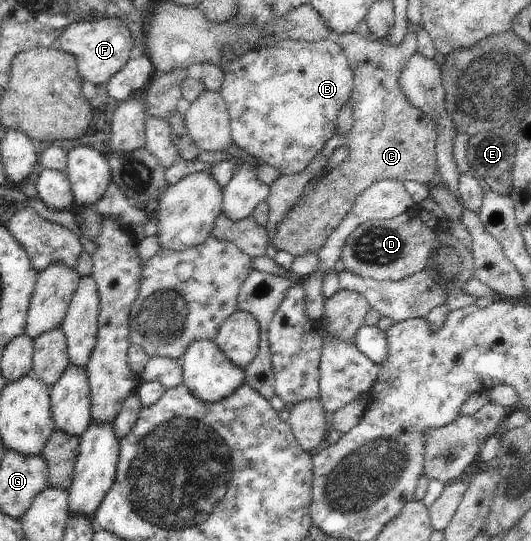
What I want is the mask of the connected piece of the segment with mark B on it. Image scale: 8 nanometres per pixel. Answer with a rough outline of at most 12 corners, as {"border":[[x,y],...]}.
{"border":[[334,37],[220,68],[231,139],[282,176],[337,131],[354,75]]}

